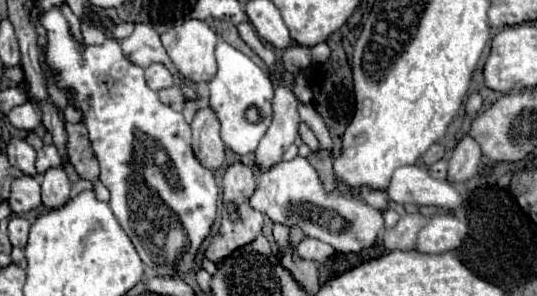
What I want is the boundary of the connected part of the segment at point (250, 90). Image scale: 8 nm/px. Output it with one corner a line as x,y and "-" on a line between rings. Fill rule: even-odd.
228,42
216,44
216,62
218,72
208,82
210,90
210,108
216,112
220,122
220,136
228,148
236,154
244,156
258,148
258,142
266,134
272,120
272,82
270,78
240,50
230,46
-
252,114
252,118
250,118

